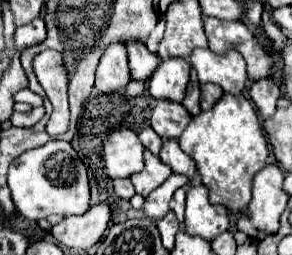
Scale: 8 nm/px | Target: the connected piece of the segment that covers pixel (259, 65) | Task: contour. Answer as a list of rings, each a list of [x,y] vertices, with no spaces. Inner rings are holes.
[[[203,18],[205,22],[205,34],[209,40],[209,50],[213,50],[215,54],[227,54],[229,50],[237,50],[245,62],[247,62],[247,74],[251,80],[261,80],[261,78],[269,78],[271,68],[275,66],[273,54],[271,50],[267,50],[263,44],[259,44],[259,40],[255,38],[255,34],[243,24],[243,22],[227,22],[227,20],[219,20],[219,18]]]

